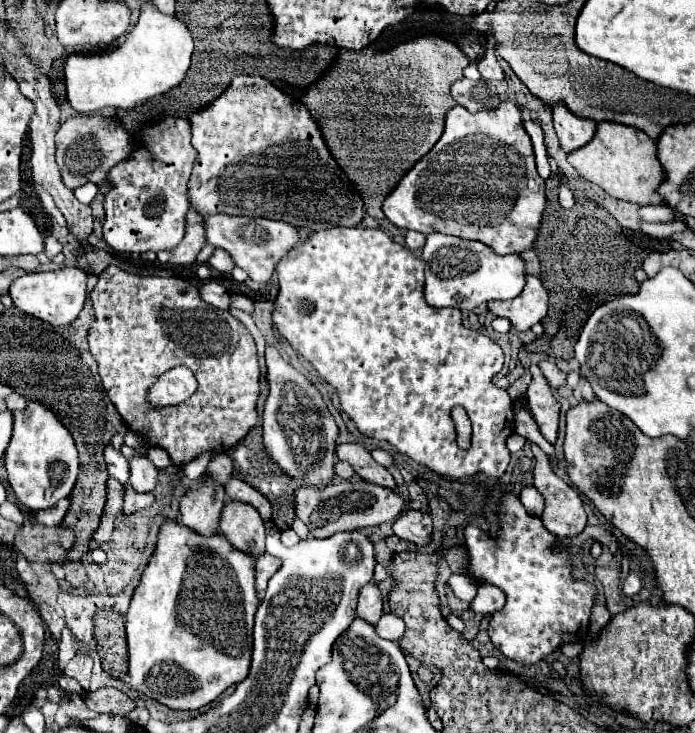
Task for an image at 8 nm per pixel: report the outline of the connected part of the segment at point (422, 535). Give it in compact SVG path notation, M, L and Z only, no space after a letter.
M405 510L405 514L401 514L393 522L395 536L399 536L401 540L411 540L419 544L419 548L423 548L431 540L431 530L433 530L431 516L419 510Z

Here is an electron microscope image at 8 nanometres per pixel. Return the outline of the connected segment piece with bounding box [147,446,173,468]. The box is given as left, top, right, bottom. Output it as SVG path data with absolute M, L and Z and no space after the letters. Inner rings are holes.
M149 448L147 450L147 458L157 466L157 468L165 468L165 466L173 466L171 458L167 458L167 454L163 454L163 450L157 450L157 448Z

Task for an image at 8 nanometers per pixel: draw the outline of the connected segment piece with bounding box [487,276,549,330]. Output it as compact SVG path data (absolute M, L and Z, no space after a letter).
M527 276L527 284L523 292L513 300L491 300L487 306L495 316L505 316L513 328L517 330L529 330L533 324L541 322L547 314L547 300L549 294L543 288L541 280L537 276Z

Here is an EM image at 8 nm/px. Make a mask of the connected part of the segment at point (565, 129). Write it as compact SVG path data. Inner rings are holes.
M563 104L553 106L553 124L565 154L571 154L573 150L585 146L597 130L597 124L593 120L571 114Z

